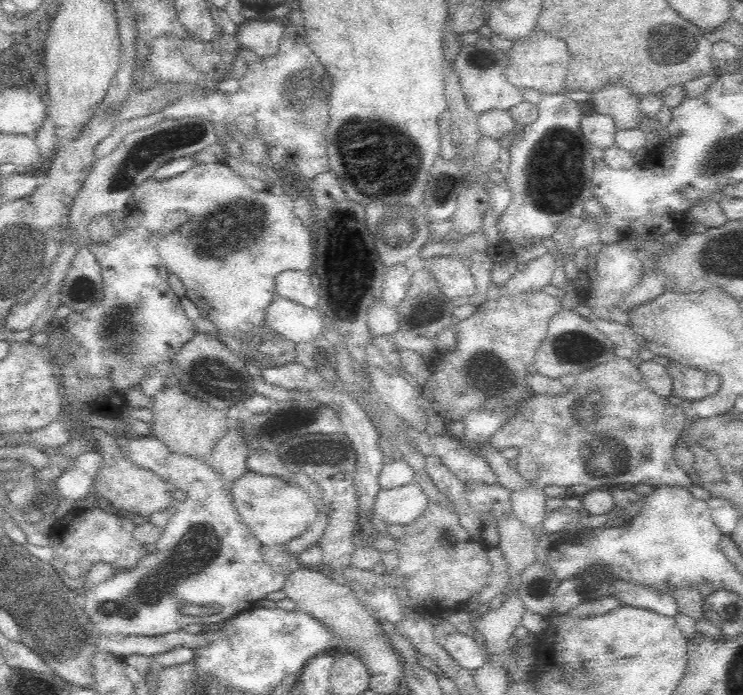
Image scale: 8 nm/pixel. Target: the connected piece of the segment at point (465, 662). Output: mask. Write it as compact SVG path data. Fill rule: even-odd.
M458 630L450 633L441 646L463 669L476 671L480 666L491 662L490 650L478 636L466 635Z

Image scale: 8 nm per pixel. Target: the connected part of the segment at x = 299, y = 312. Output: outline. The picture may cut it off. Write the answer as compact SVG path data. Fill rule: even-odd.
M274 295L265 308L263 324L294 342L310 342L323 334L322 311Z

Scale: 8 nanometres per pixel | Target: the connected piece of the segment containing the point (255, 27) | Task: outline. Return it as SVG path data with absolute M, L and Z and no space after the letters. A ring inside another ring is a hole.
M264 14L264 20L247 20L240 25L236 38L240 47L250 49L261 59L274 56L282 42L283 26L270 21Z

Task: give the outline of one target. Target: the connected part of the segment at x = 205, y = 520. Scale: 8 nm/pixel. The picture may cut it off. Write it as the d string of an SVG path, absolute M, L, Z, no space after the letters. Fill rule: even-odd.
M148 431L143 435L130 432L128 437L125 450L130 461L183 490L186 498L174 508L154 551L134 568L116 572L98 586L80 594L97 634L162 636L187 628L194 622L212 624L216 620L216 616L184 616L176 605L178 600L186 600L190 604L216 602L224 608L216 622L226 621L251 608L250 604L267 598L267 594L284 588L286 575L276 572L263 559L262 544L250 530L246 530L233 503L228 481L222 473L210 467L207 456L172 452L158 437L148 435Z

